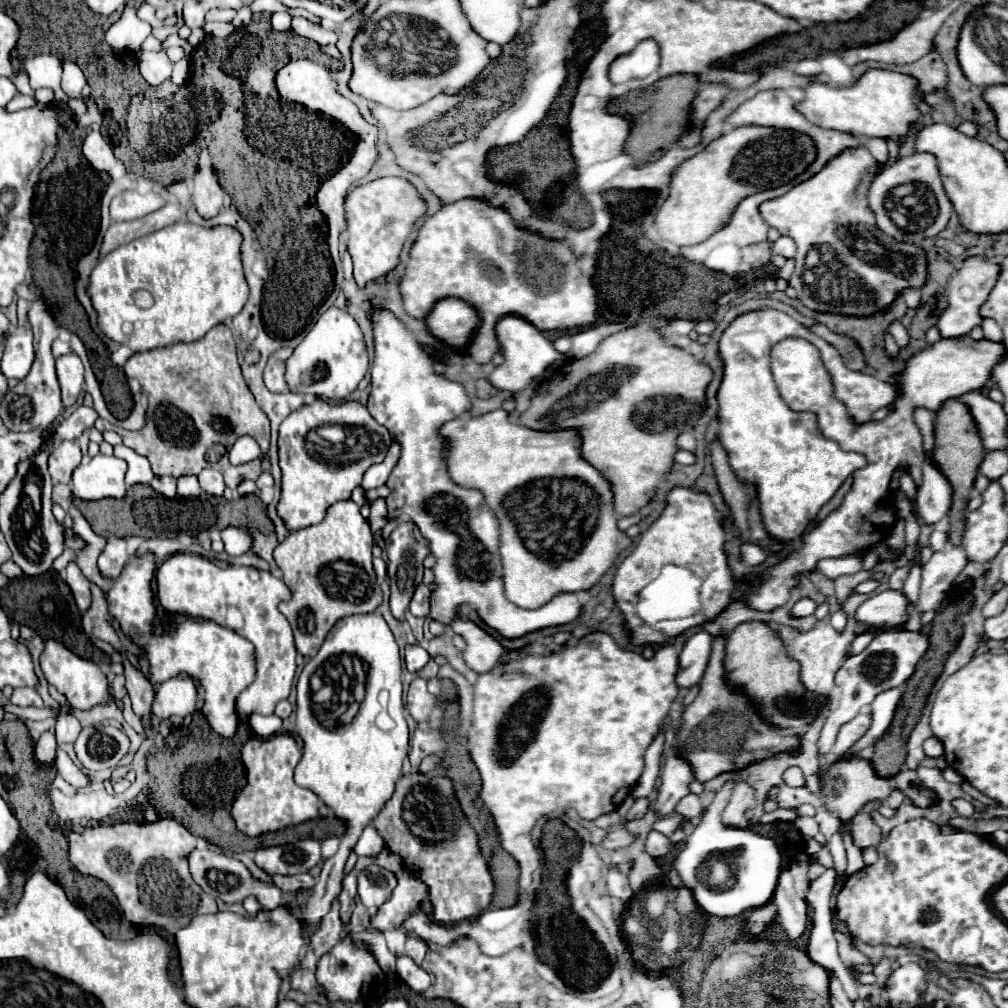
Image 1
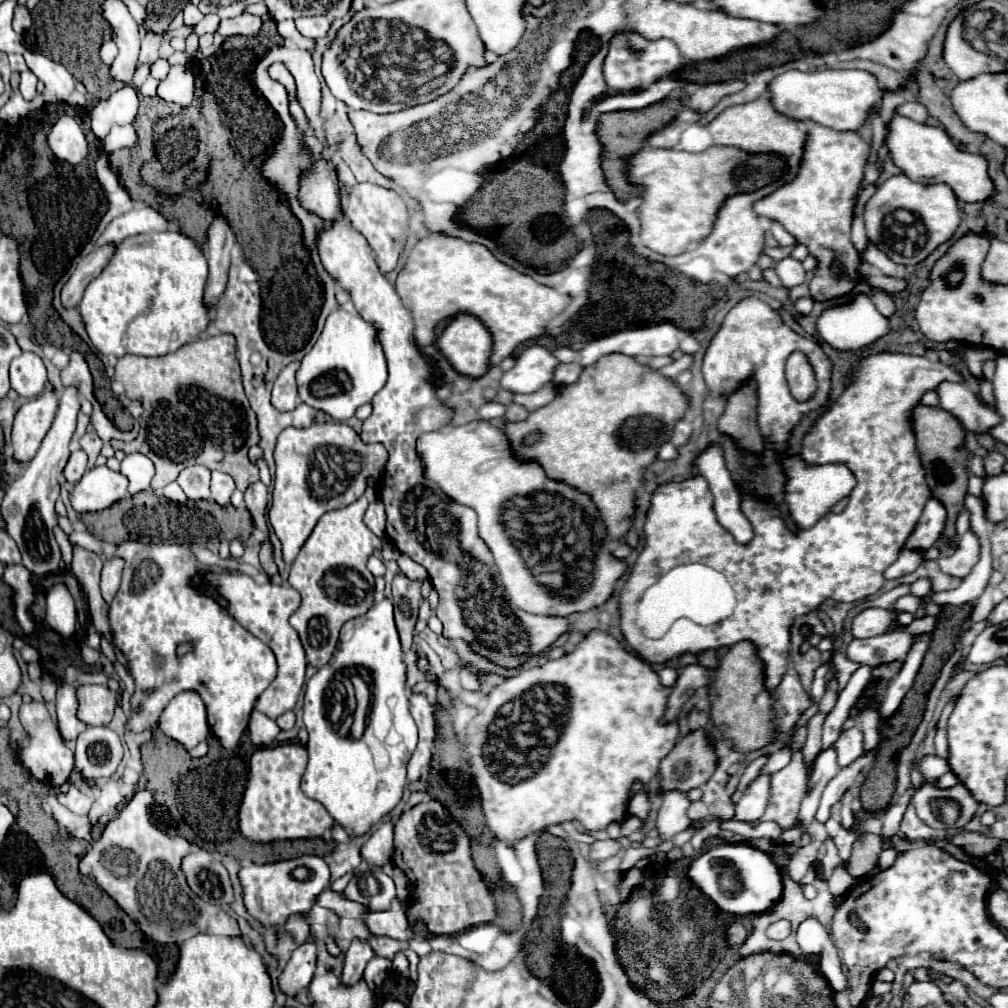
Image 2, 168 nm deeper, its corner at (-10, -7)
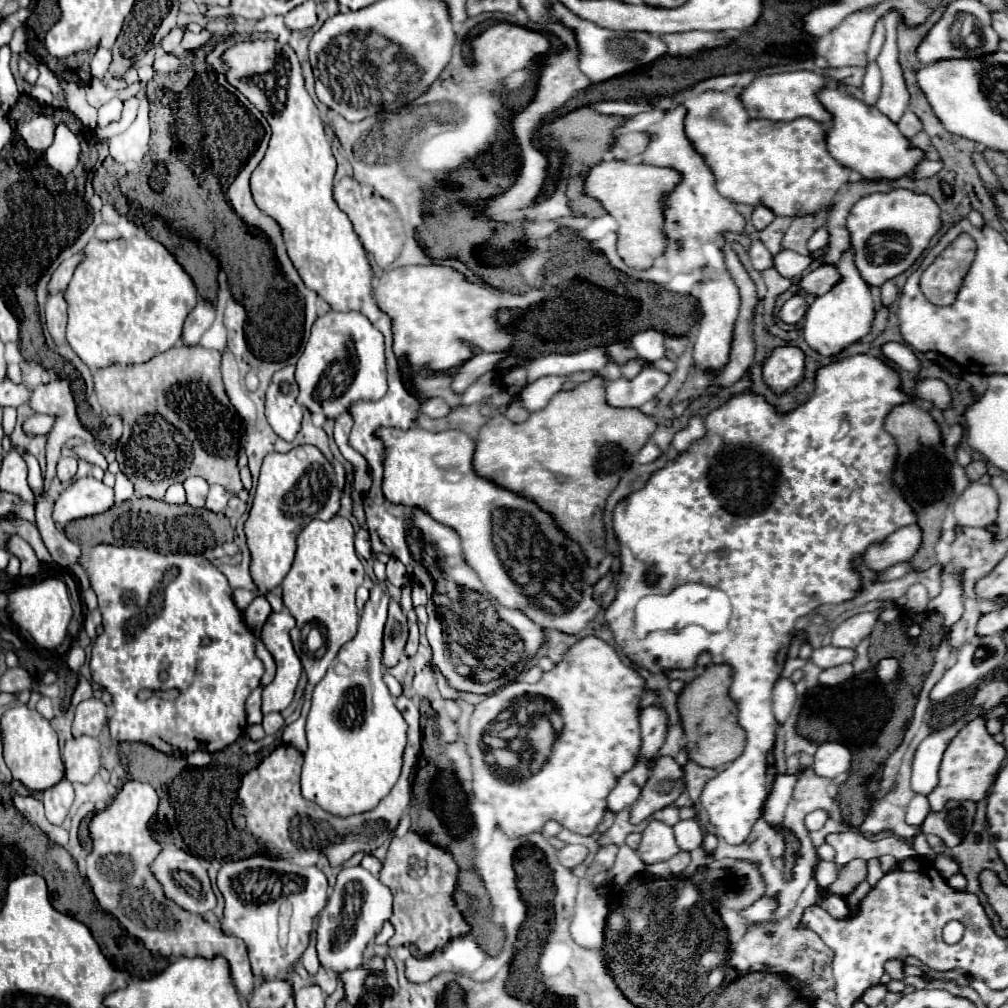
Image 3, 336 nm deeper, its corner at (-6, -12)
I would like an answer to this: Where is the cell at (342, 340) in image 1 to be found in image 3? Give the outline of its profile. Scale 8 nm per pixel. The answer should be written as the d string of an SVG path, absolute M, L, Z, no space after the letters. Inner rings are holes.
M328 311L326 315L320 315L312 325L306 349L296 363L296 383L300 387L298 403L308 407L310 413L324 413L328 419L346 413L358 399L382 399L388 389L382 333L358 311Z

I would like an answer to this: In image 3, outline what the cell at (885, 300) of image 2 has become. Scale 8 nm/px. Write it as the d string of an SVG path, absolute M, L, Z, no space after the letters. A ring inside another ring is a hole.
M894 189L888 193L874 193L864 199L860 199L850 215L848 215L848 233L850 233L850 247L854 249L854 263L862 275L862 279L868 285L882 285L886 279L894 279L896 275L904 273L928 247L930 239L938 233L940 229L940 207L936 201L928 195L918 195L908 189Z

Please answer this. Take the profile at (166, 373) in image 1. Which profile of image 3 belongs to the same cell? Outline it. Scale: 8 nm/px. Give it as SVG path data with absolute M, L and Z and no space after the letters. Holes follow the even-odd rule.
M176 345L146 363L112 365L92 373L94 393L104 413L122 417L124 431L116 443L116 461L120 463L120 471L132 481L136 497L164 499L170 485L184 483L192 475L204 477L208 485L222 485L230 493L238 493L242 489L238 477L238 449L244 437L244 423L224 391L220 359L218 351L204 349L200 345Z

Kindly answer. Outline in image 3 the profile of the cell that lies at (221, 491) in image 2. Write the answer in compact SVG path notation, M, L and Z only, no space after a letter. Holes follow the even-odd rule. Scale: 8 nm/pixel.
M212 485L210 493L208 493L208 499L206 499L206 509L214 511L214 513L222 513L228 505L228 499L230 499L230 493L224 487Z

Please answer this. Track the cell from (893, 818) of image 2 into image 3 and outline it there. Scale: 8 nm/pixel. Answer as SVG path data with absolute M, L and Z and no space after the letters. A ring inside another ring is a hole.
M870 859L868 861L868 883L872 887L876 887L876 883L882 879L882 875L884 875L884 871L880 869L880 861L878 859Z

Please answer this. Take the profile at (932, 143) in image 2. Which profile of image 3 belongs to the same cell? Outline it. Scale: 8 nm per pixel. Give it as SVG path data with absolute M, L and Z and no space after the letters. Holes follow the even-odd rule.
M832 85L818 91L818 101L830 113L830 123L826 127L828 153L840 165L858 171L864 179L910 177L916 165L922 161L922 151L910 147L910 141L898 131L896 123L878 113L876 107L856 99L852 93Z

